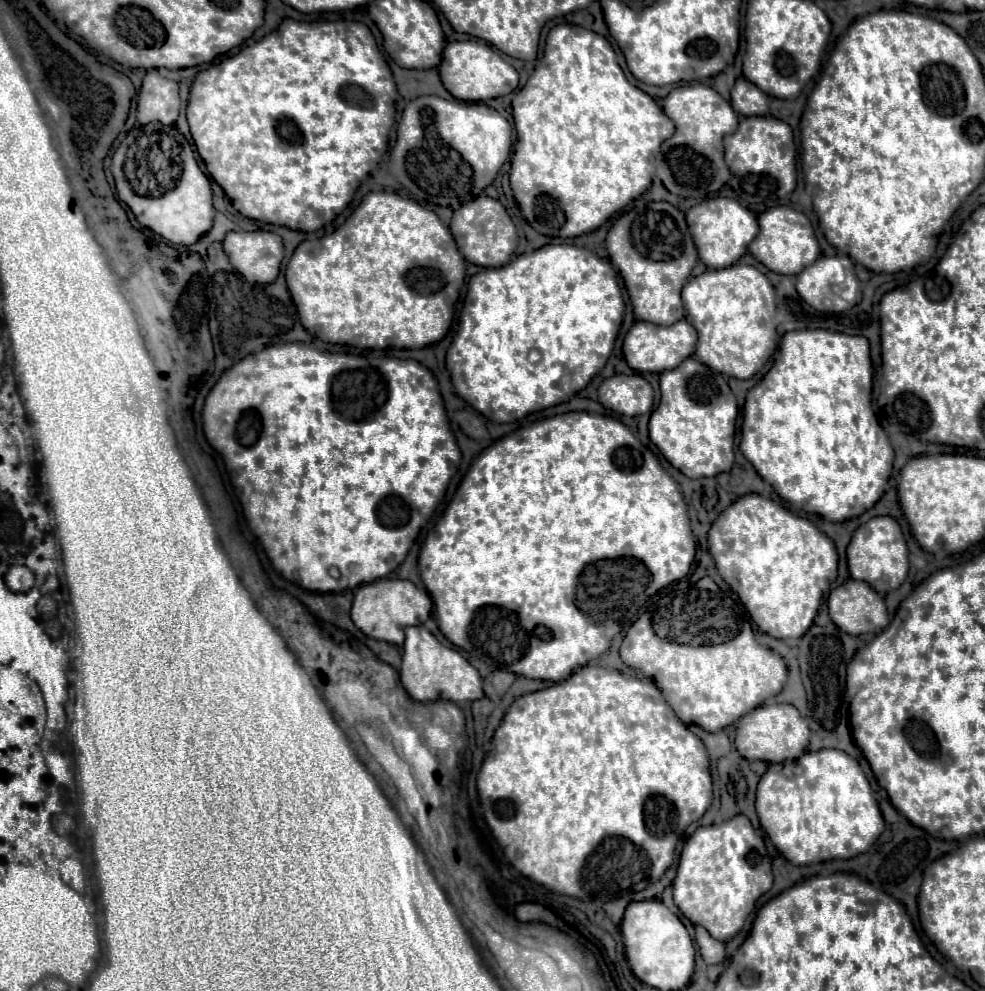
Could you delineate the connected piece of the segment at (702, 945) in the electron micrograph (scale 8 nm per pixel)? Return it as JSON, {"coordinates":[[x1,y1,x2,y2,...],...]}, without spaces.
{"coordinates":[[703,926,695,928,695,940,697,940,699,952,707,964,719,964,725,960,725,944,711,938]]}

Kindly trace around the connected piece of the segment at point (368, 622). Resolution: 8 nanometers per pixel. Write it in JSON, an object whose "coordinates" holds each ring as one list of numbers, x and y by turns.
{"coordinates":[[383,578,357,588,351,618,365,636,401,646,405,640,403,630,407,626,421,626,429,618,431,606,433,602,429,594,425,590,419,590,413,582,399,578]]}

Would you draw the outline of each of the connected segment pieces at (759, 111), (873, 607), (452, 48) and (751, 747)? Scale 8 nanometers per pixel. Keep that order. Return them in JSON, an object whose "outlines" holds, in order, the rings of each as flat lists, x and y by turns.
{"outlines":[[[737,78,731,90,731,106,743,116,765,116,769,112,767,94,745,78]],[[847,580,829,594,829,618,847,634,879,632,889,624,889,614,883,596,867,582]],[[465,40,449,42,443,50,443,62,439,66,443,86,457,98,465,102,485,102,491,98,505,96,513,92,519,84,519,74,509,66,501,54,485,40]],[[765,704,749,712,739,720,735,746,739,754,747,760,763,760,763,762,785,762,797,760,809,744,809,728,799,710,791,704]]]}

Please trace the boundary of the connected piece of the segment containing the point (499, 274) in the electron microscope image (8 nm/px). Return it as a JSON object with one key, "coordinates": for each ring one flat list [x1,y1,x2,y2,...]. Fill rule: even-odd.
{"coordinates":[[547,244,531,254,521,254,515,260,511,260,507,266,501,268,485,268,481,272,477,272,475,276,471,276,469,280,469,290,465,296,465,306,461,312,461,322,459,322,459,330,447,350,447,370,451,372,451,382,455,392,467,402,471,404,477,412,481,412,485,418,494,423,510,423,515,420,525,418,531,412,537,410,545,410,549,406,557,406,561,402,567,402,573,394,577,394,579,390,583,390,591,378,603,370,603,366,607,364,607,358,613,350,617,332,621,328,621,320,623,320,623,296,617,284,617,276,613,266,607,260,601,260,599,256,595,256,591,250,587,248,579,248,573,244],[537,350,541,354,541,360,537,364,529,362,529,352]]}

